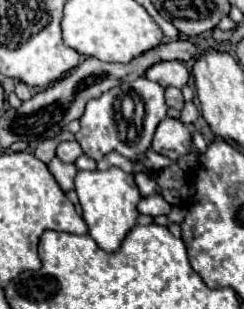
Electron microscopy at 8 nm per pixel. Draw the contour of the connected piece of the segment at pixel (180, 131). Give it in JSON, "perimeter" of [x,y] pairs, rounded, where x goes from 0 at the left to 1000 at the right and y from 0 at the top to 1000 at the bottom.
{"perimeter":[[[672,385],[631,437],[623,482],[656,502],[680,502],[689,515],[730,515],[738,502],[762,502],[787,489],[787,430],[770,405],[754,405],[738,385]]]}

